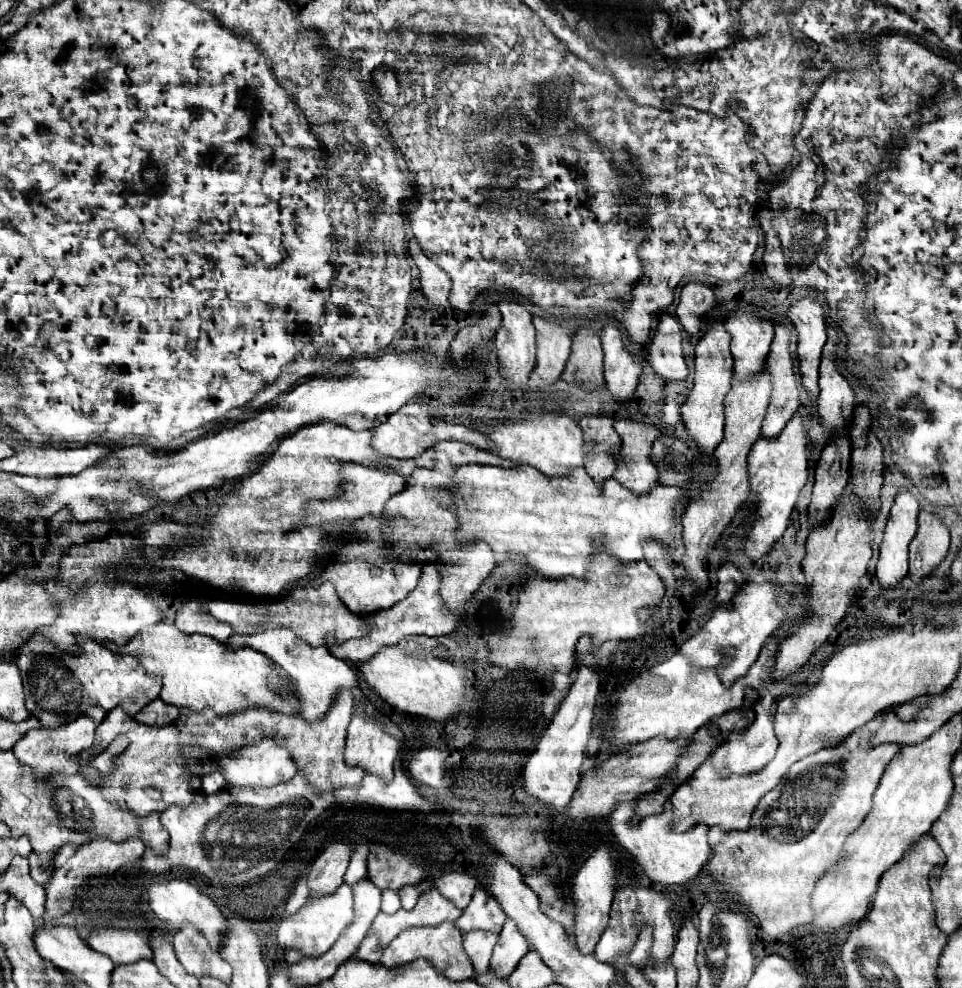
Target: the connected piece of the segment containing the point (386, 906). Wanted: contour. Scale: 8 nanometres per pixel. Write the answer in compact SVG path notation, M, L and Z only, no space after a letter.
M383 891L383 911L397 911L401 907L397 891Z

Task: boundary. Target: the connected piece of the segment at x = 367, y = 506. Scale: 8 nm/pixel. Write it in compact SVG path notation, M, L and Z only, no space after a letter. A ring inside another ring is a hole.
M343 463L341 465L341 495L333 497L333 499L325 499L325 501L309 501L307 507L307 517L305 517L305 525L321 525L327 521L355 521L361 519L357 515L381 515L385 503L389 501L389 497L393 497L396 493L404 490L406 487L406 479L396 474L383 471L383 469L371 469L359 463ZM351 477L357 481L355 485L351 483ZM361 481L367 481L361 485Z

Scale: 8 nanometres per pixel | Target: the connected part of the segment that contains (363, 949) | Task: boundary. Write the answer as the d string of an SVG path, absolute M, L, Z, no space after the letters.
M367 933L367 937L363 939L361 947L357 949L357 953L353 957L365 959L369 963L379 963L381 957L381 947L379 947L379 937L375 933Z

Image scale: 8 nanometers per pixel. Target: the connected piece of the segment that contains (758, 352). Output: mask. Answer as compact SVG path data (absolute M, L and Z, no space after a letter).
M735 313L725 321L725 329L731 335L733 371L737 381L749 381L763 369L769 345L773 341L773 325L747 313Z

